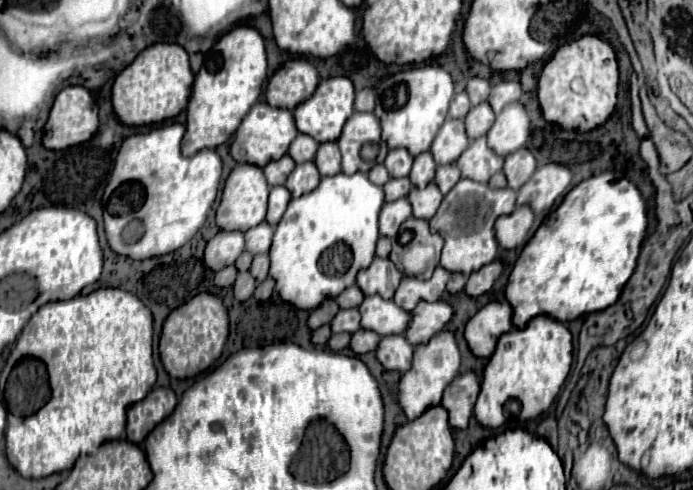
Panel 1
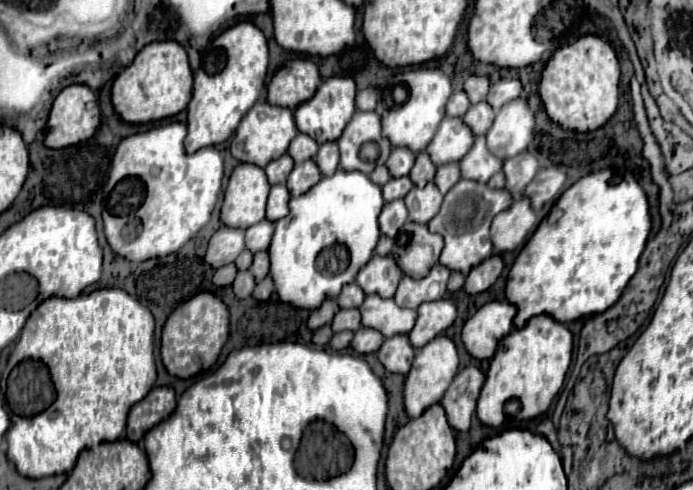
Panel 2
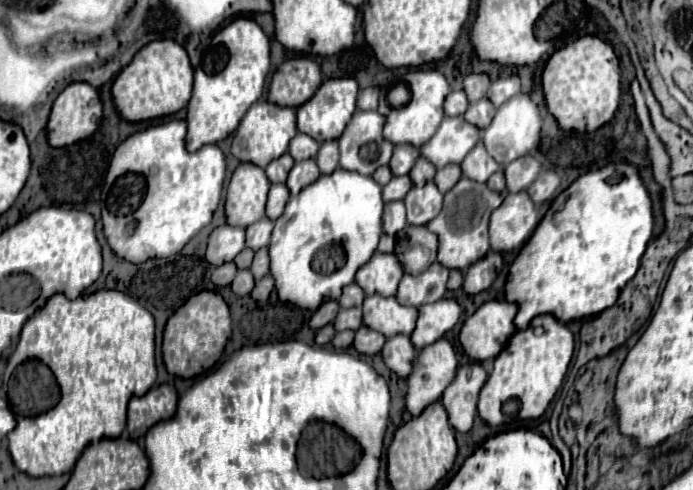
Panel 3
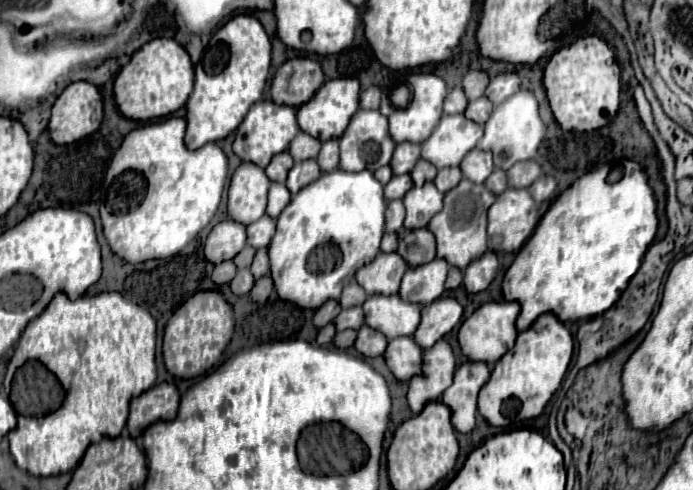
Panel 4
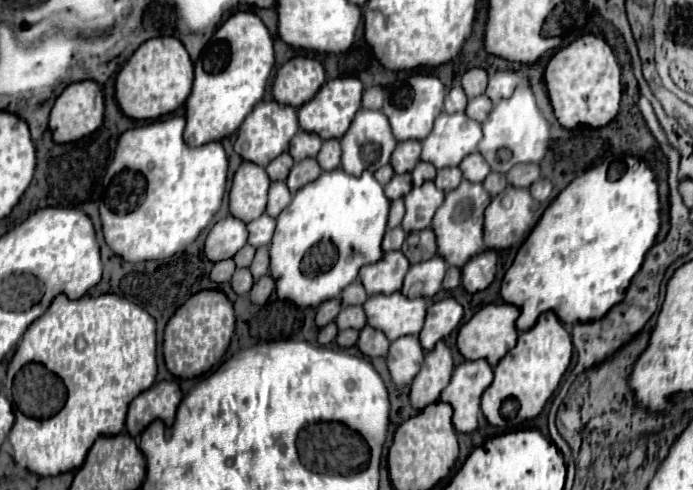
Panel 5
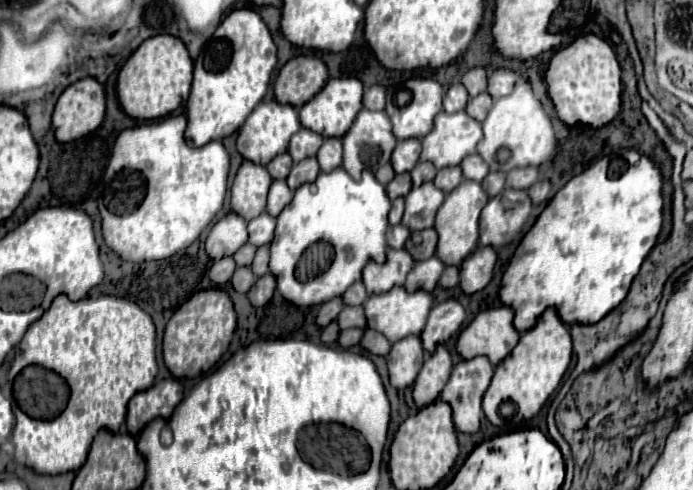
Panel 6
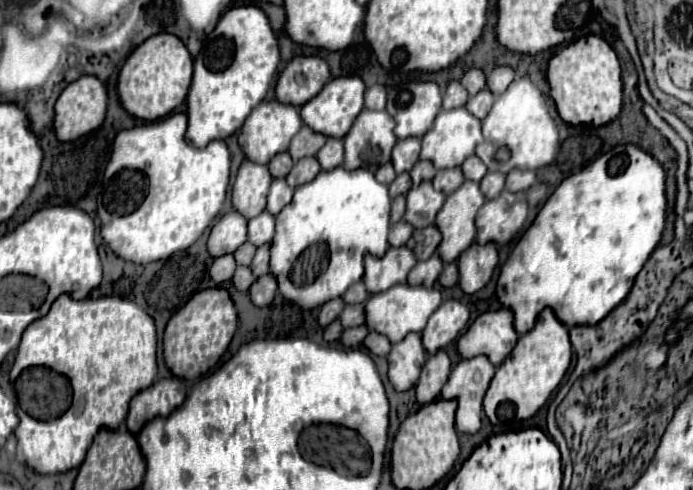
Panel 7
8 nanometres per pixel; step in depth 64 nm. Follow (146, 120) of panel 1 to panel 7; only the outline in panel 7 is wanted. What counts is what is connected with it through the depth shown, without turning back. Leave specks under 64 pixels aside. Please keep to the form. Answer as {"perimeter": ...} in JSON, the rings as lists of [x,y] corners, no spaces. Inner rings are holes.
{"perimeter":[[[156,34],[142,42],[124,62],[118,78],[118,94],[124,110],[136,118],[156,120],[180,106],[192,82],[192,56],[184,42],[172,34]]]}

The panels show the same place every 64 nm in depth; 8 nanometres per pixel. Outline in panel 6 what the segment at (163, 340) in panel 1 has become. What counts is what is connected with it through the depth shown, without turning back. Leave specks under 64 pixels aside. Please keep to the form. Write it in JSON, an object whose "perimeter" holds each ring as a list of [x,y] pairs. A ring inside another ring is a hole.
{"perimeter":[[[224,290],[196,292],[168,320],[164,332],[164,362],[176,378],[200,378],[218,364],[236,330],[236,312]]]}

